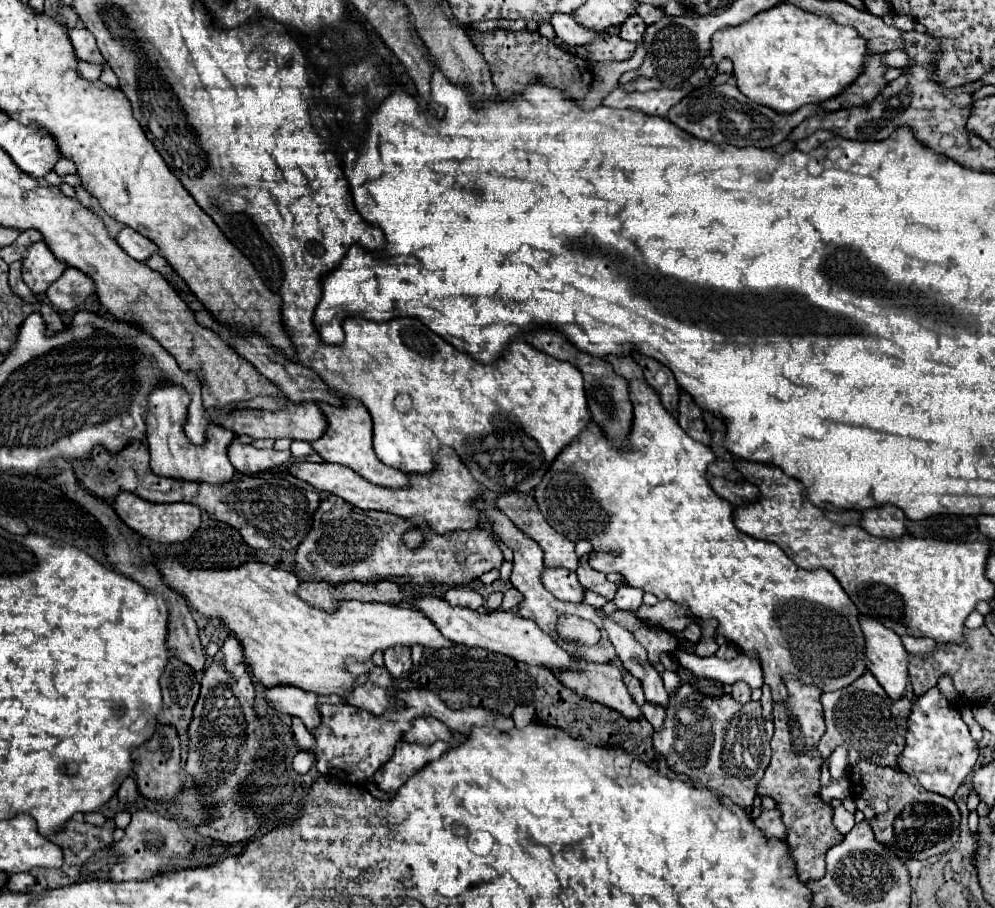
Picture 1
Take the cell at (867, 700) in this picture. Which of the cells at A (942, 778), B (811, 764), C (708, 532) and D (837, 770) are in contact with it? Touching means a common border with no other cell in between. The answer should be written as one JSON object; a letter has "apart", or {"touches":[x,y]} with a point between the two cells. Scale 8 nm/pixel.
{"A":{"touches":[905,735]},"B":{"touches":[824,730]},"C":{"touches":[847,685]},"D":{"touches":[845,754]}}

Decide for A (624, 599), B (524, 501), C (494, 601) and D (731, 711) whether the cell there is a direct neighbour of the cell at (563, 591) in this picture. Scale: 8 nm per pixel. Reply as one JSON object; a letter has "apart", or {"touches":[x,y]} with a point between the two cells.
{"A":"apart","B":{"touches":[561,567]},"C":"apart","D":"apart"}

